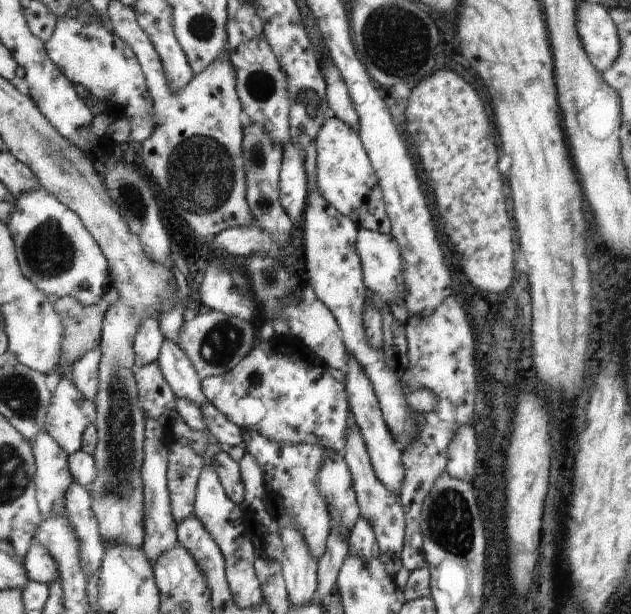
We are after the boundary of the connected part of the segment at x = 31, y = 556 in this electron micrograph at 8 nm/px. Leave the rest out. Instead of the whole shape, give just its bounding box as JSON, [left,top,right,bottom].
[23,539,59,586]

